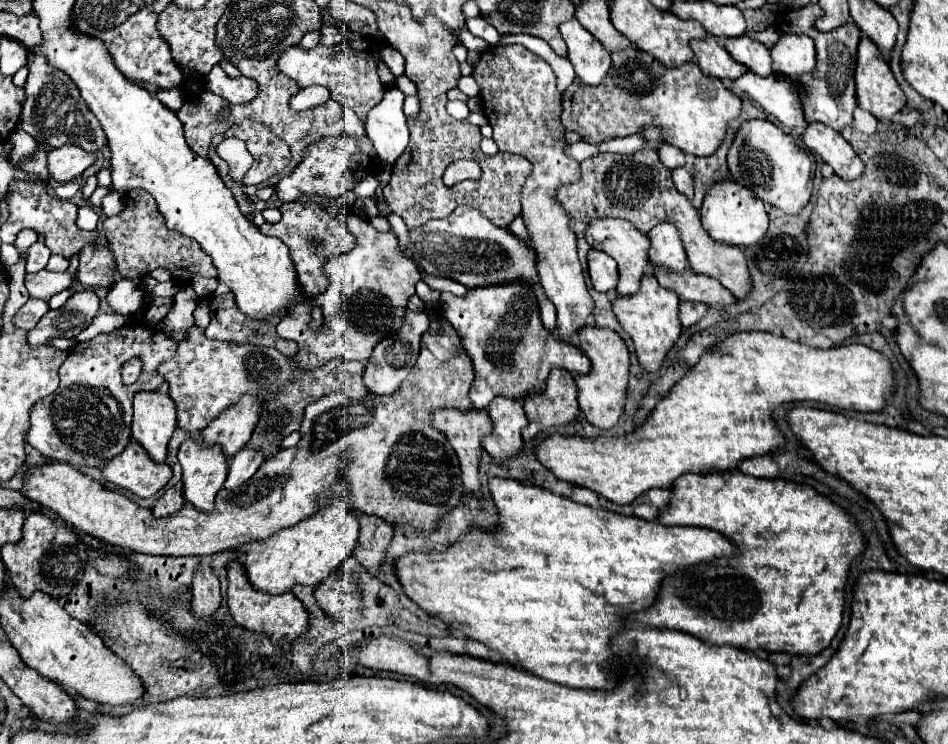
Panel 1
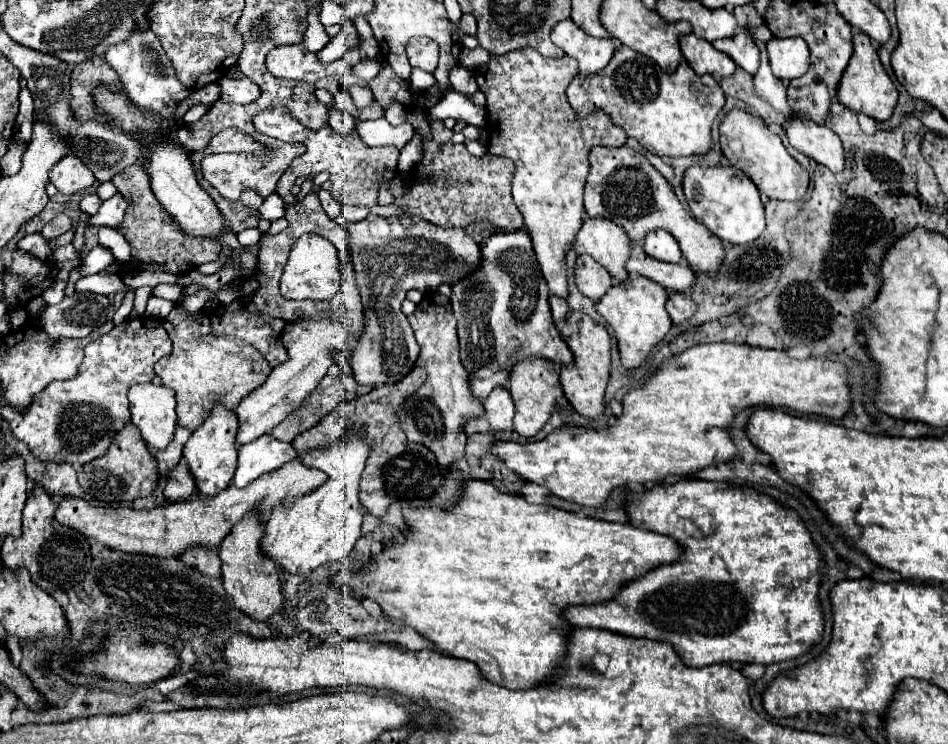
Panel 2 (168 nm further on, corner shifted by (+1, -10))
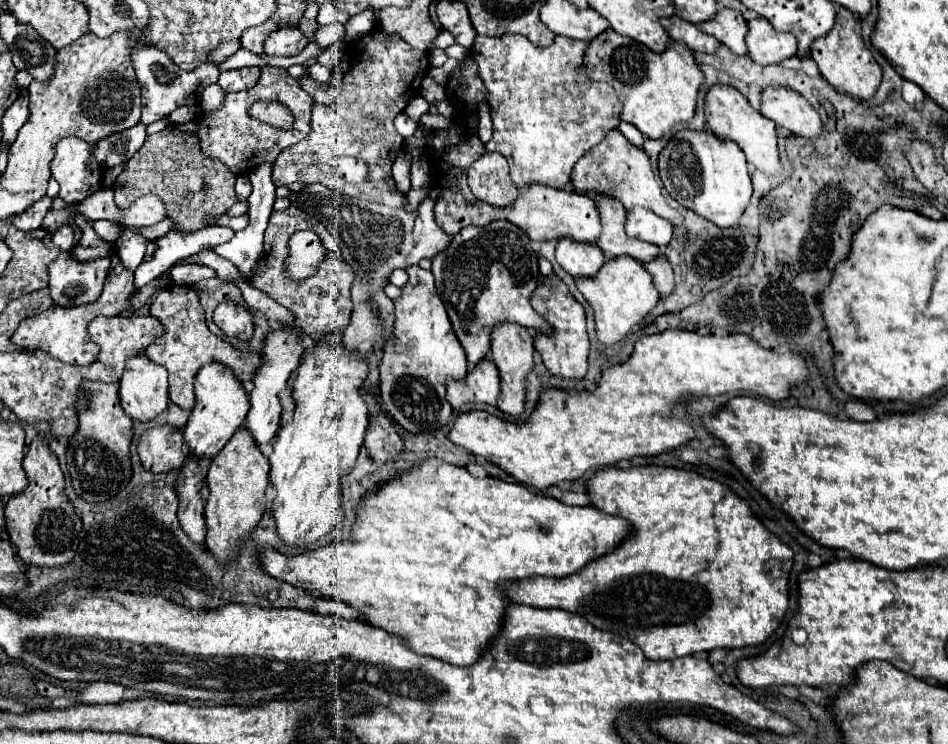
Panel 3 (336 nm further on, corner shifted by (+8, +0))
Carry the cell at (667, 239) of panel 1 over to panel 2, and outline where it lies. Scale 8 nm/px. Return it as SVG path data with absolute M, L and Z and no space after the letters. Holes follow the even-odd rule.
M654 230L644 240L644 252L660 262L678 264L682 260L682 252L678 242L666 230Z

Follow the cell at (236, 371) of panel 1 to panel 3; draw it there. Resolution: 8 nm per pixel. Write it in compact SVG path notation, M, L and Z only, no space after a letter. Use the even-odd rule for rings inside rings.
M169 286L169 288L161 290L151 304L151 316L161 322L163 334L145 348L145 356L167 368L171 402L175 402L181 408L191 410L195 404L195 396L193 396L195 374L203 364L217 360L217 362L229 366L235 372L235 376L239 376L241 382L245 382L253 379L259 368L259 356L255 352L241 352L241 350L233 348L229 342L215 336L207 328L205 312L191 286ZM187 288L191 288L191 290L187 290Z

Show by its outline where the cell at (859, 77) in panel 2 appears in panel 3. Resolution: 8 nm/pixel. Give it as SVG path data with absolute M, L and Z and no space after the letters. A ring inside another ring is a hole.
M843 6L837 8L835 26L831 28L831 32L825 34L823 38L817 38L811 44L811 56L817 62L821 76L831 86L845 88L847 94L857 98L857 100L869 100L875 94L875 90L879 88L879 84L881 84L881 68L875 62L873 54L863 44L861 24L859 24L857 16L851 14L851 10L847 10Z

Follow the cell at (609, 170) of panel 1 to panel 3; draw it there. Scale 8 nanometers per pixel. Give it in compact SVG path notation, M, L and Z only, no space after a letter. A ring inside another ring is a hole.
M619 130L607 132L607 136L603 138L603 142L599 142L599 146L591 148L583 158L579 158L579 162L575 164L575 170L571 174L571 182L577 192L585 192L585 190L603 192L603 194L609 194L609 196L621 200L621 204L627 210L631 210L633 206L643 206L643 208L649 208L655 214L671 220L673 224L679 222L679 212L673 210L661 194L661 186L655 180L647 154L643 152L643 148L633 146Z

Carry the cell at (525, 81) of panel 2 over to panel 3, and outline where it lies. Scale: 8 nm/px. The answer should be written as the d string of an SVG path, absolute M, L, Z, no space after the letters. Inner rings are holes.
M503 34L499 38L477 36L471 48L471 58L479 66L479 76L483 78L493 118L493 138L485 144L487 152L499 152L507 158L511 168L511 180L517 188L531 182L539 182L553 188L563 188L569 184L571 170L575 162L597 146L605 134L619 126L621 118L621 100L615 90L605 82L595 82L587 74L579 72L583 66L583 54L587 50L587 40L573 40L557 36L551 46L535 46L521 34Z

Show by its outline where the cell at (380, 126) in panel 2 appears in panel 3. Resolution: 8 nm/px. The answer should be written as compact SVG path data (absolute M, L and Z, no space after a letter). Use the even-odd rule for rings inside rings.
M403 112L403 114L399 114L399 116L395 118L395 128L397 128L397 132L399 132L403 138L411 138L411 136L417 132L419 122L411 120L411 118Z

